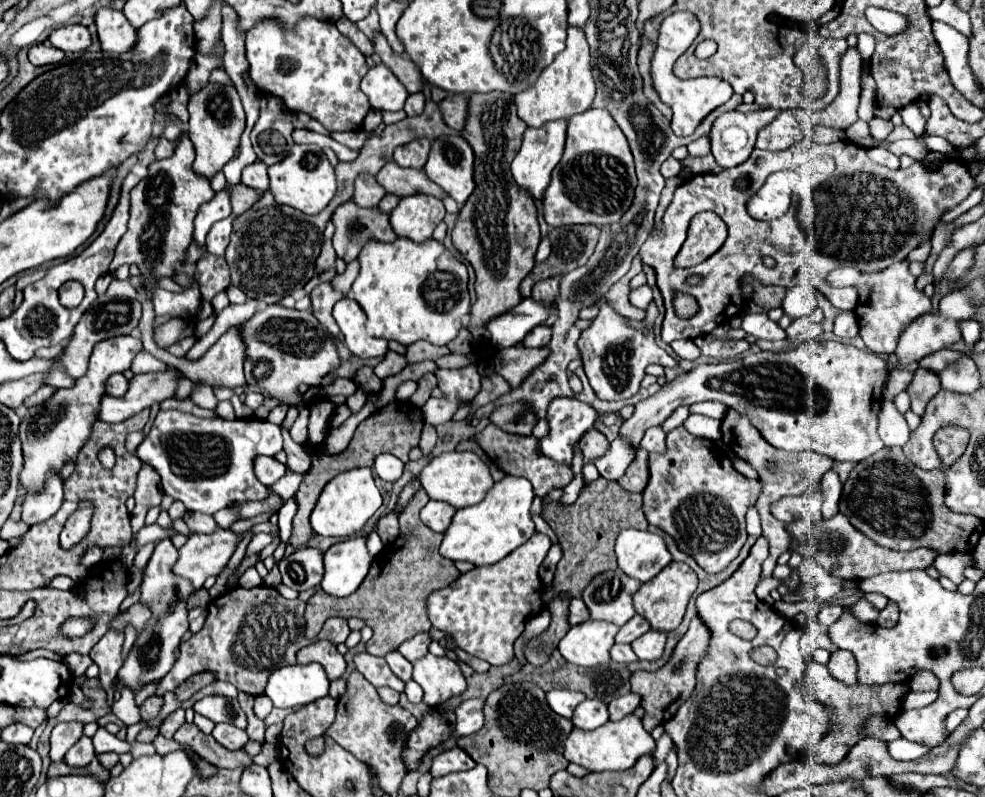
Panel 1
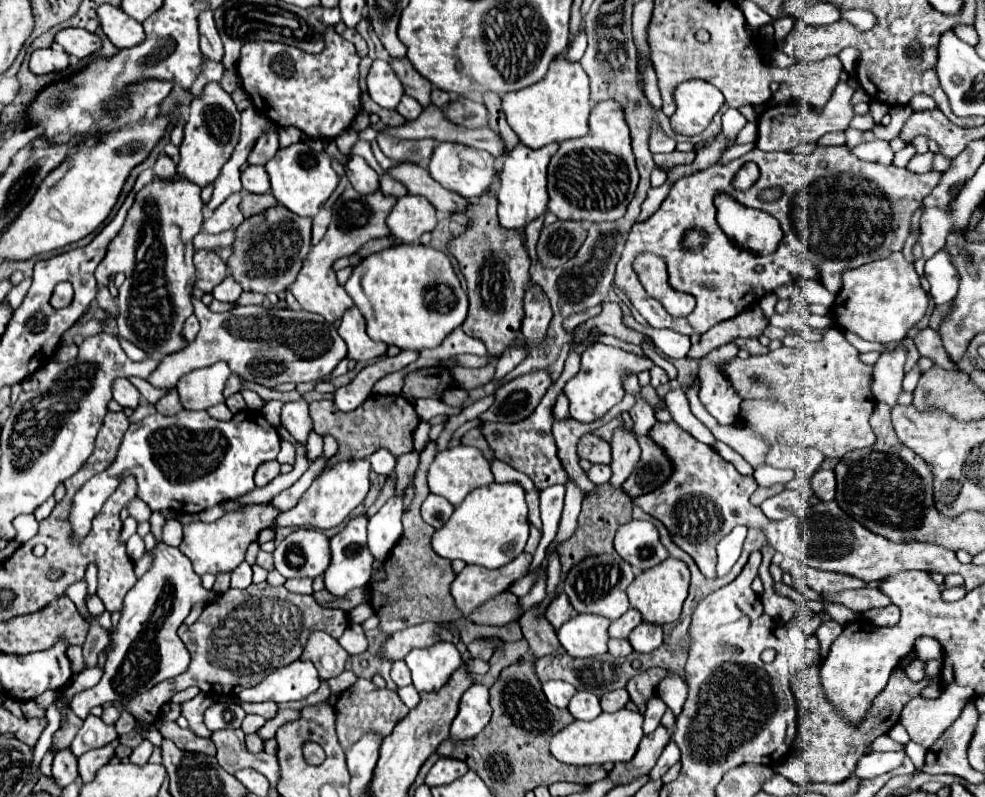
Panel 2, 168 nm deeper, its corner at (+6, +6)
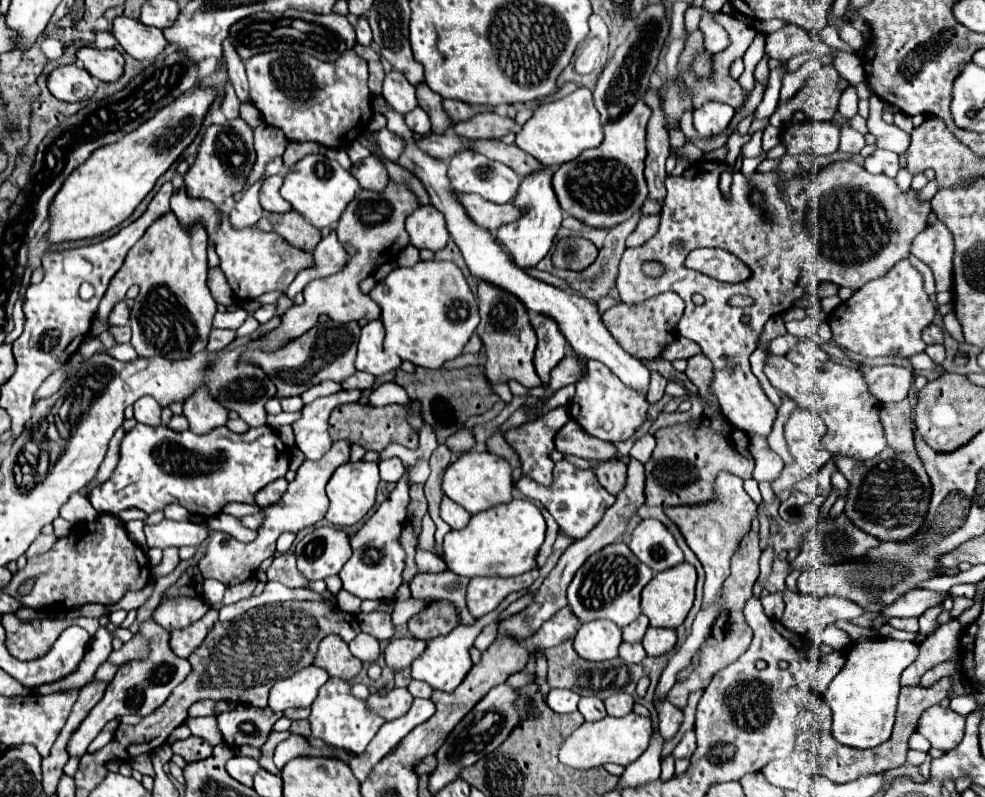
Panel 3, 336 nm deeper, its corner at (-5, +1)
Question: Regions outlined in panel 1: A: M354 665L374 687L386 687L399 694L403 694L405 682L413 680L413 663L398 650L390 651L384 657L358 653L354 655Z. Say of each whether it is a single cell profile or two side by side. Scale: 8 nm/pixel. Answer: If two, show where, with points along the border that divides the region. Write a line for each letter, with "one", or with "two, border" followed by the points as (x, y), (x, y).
A: two, border (384, 657), (389, 668), (405, 681)

